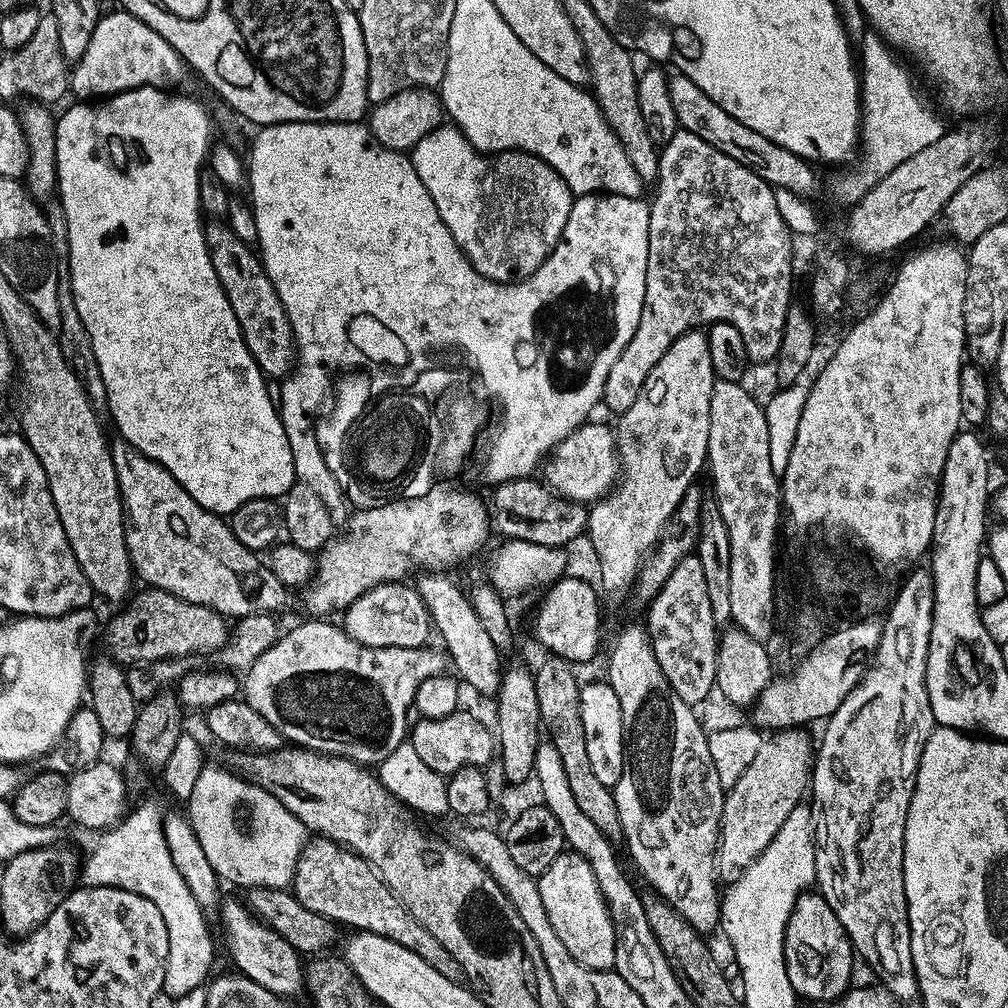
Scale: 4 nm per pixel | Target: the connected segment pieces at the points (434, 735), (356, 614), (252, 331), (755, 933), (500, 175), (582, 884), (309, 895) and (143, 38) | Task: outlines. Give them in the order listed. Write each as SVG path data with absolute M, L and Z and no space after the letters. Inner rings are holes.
M457 710L446 718L437 720L417 719L410 728L410 742L414 750L422 757L422 762L430 766L440 776L445 778L454 775L459 768L469 766L485 766L493 760L498 744L494 739L494 732L480 720L475 720L468 712Z
M389 582L371 588L343 609L342 627L350 638L368 648L423 648L429 643L428 635L433 635L434 625L428 614L428 607L408 582Z
M224 222L209 223L204 229L204 237L208 243L210 262L214 262L214 274L218 274L218 282L226 298L230 298L230 310L234 310L234 318L238 318L246 350L250 350L254 362L265 377L287 376L294 367L296 339L290 318L286 318L282 298L278 298L278 290L274 290L274 282L270 282L259 255L253 249L251 252L244 245L243 238L231 232Z
M804 802L794 806L790 818L782 822L770 846L741 872L744 873L723 893L719 927L724 928L724 936L736 955L740 980L744 983L743 995L795 997L784 961L784 931L796 899L816 883L816 841L811 807Z
M455 126L435 128L410 149L410 155L418 178L422 178L422 186L430 190L438 214L442 222L446 222L446 230L454 234L454 242L458 242L478 274L499 284L516 284L534 274L560 241L566 218L570 218L574 194L563 178L537 156L515 150L495 154L480 152Z
M565 850L556 861L538 877L542 906L546 906L546 918L554 926L554 934L562 938L562 946L570 950L572 957L590 970L603 972L616 967L616 931L608 914L608 905L600 893L590 862L577 852Z
M323 838L309 839L300 852L290 888L306 910L314 910L314 914L322 914L337 925L349 924L352 930L390 938L398 942L398 946L414 950L422 962L430 962L430 966L450 978L450 982L465 983L462 966L458 966L450 950L405 910L402 902L385 886L380 873L351 848Z
M113 10L112 13L101 15L96 24L94 34L90 38L90 46L86 46L86 54L75 61L70 72L70 92L76 98L107 98L117 92L129 92L131 88L163 88L171 89L186 73L186 65L179 54L172 49L170 42L162 38L146 22L134 18L129 12Z

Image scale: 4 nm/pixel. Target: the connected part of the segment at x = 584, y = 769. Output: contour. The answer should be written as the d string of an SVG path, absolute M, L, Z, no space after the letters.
M548 658L539 669L535 669L536 693L538 694L538 710L541 725L550 735L550 742L554 750L562 757L562 770L566 770L566 782L570 782L570 791L582 809L582 814L602 830L602 834L614 846L624 844L622 822L618 818L618 806L613 789L602 786L598 782L594 770L590 766L590 758L586 751L586 734L582 731L582 710L580 709L581 681L576 681L567 660Z

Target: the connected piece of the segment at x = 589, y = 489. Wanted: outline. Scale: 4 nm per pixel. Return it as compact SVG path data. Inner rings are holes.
M585 422L557 444L551 453L552 480L550 484L559 495L585 506L605 497L613 491L618 480L616 438L611 427Z

